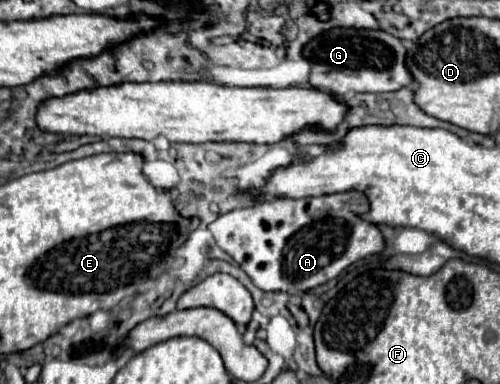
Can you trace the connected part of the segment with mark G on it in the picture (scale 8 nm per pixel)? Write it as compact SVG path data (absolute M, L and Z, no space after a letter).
M333 27L327 33L313 37L303 47L303 57L311 65L309 83L315 89L331 91L335 95L351 93L383 93L395 91L413 83L411 73L405 67L407 49L397 37L381 29L343 29Z

